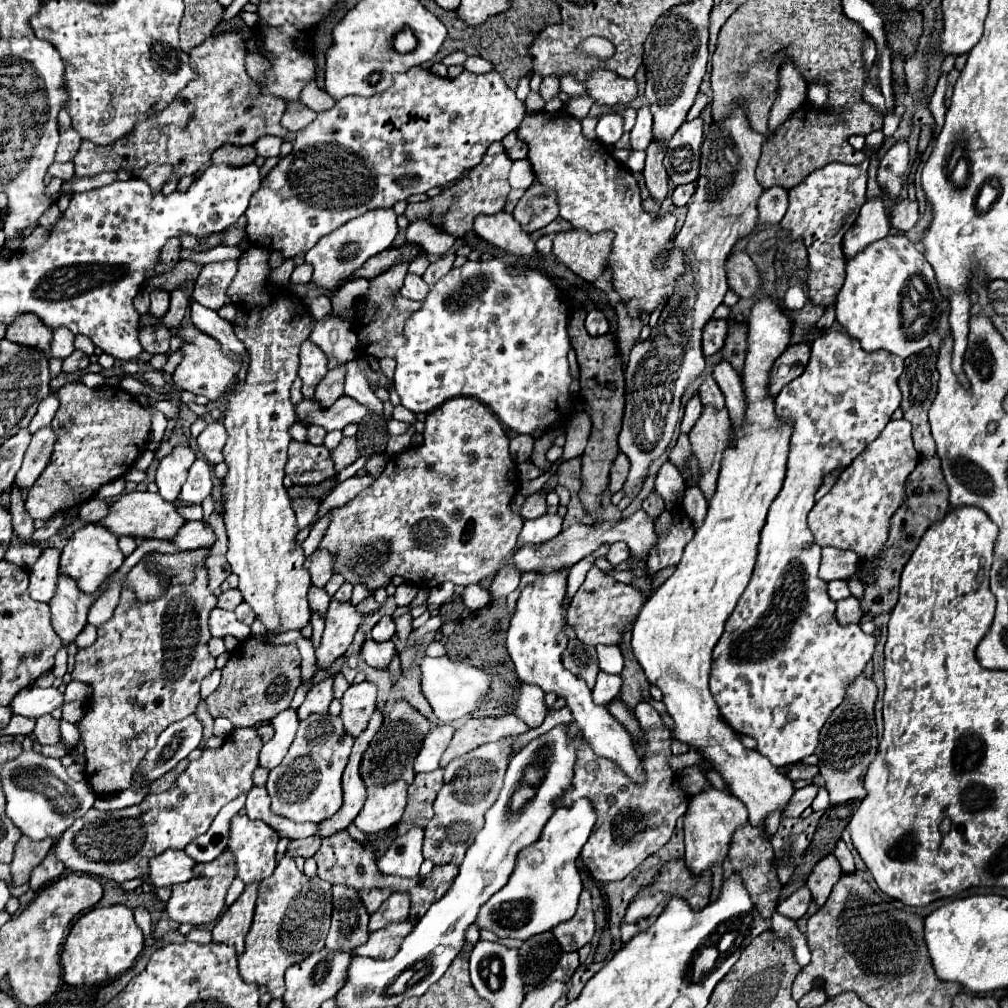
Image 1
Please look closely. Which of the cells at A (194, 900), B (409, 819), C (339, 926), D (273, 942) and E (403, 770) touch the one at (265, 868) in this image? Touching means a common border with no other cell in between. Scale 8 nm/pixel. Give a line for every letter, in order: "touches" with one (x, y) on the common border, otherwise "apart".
A: touches (234, 859)
B: apart
C: apart
D: touches (270, 874)
E: apart

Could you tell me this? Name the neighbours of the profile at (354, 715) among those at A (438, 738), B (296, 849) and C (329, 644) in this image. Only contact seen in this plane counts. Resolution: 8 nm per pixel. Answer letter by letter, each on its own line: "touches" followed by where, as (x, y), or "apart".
A: apart
B: apart
C: apart

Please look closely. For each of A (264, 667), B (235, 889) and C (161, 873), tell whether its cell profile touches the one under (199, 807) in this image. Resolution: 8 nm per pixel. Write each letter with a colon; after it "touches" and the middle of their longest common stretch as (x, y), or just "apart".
A: touches (246, 726)
B: apart
C: touches (159, 854)

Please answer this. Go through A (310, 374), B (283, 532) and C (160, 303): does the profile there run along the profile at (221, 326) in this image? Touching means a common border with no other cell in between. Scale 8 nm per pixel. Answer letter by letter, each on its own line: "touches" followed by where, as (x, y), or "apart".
A: apart
B: touches (239, 338)
C: apart

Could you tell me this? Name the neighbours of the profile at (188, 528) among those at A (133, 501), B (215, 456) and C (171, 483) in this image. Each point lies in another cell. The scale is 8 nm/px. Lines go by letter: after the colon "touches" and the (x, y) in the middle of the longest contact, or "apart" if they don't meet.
A: touches (177, 530)
B: apart
C: apart

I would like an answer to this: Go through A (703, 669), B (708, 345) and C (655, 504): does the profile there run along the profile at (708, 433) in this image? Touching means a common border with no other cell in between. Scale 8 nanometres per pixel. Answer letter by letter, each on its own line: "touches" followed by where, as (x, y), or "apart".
A: touches (720, 466)
B: apart
C: apart

